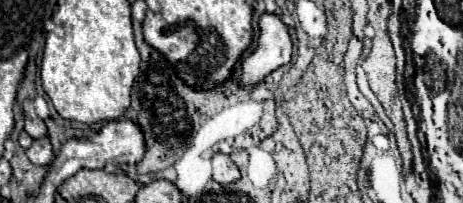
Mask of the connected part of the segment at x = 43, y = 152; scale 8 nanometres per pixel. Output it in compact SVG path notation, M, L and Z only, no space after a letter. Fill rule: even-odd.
M42 138L42 140L34 140L32 146L26 150L28 158L32 164L40 164L40 166L48 166L54 158L54 152L52 152L52 144L50 144L50 138Z

